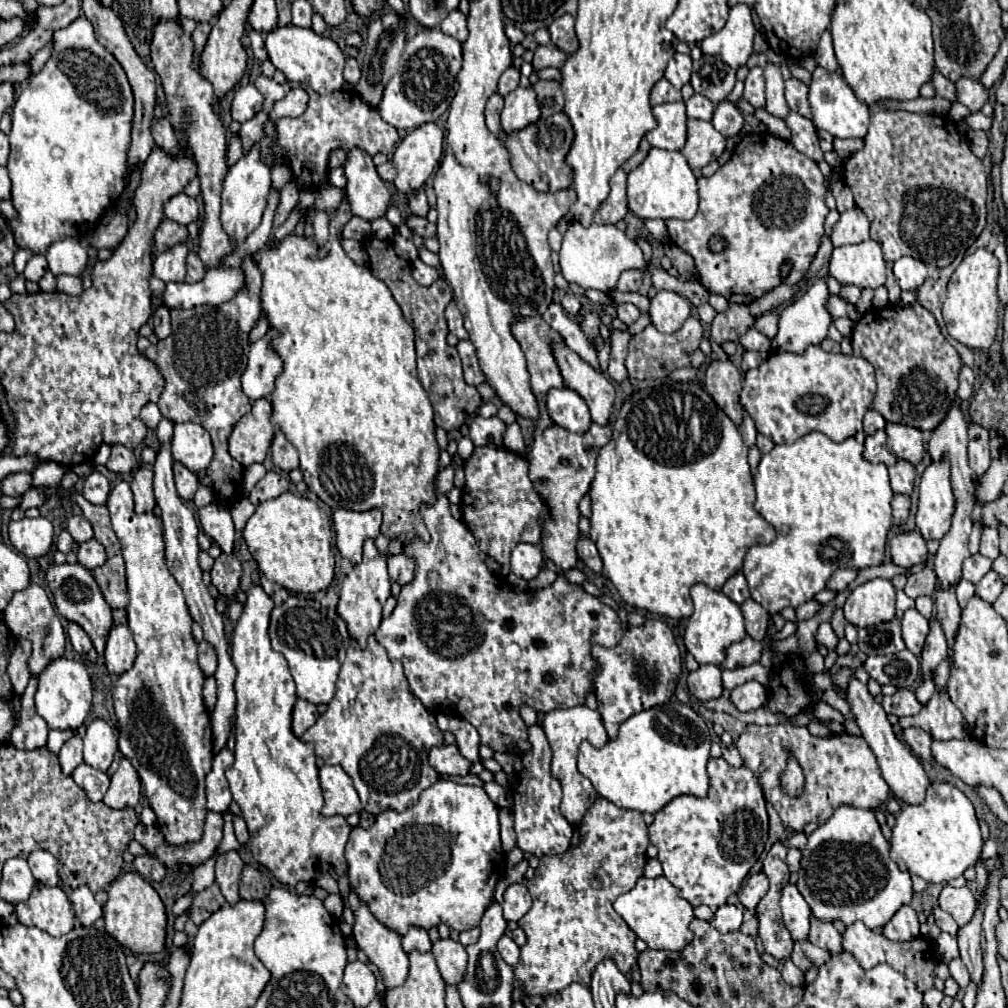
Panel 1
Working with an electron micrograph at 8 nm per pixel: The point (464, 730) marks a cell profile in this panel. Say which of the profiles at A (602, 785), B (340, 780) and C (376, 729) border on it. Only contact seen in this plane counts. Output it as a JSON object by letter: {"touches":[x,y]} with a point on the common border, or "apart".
{"A":"apart","B":"apart","C":{"touches":[438,724]}}

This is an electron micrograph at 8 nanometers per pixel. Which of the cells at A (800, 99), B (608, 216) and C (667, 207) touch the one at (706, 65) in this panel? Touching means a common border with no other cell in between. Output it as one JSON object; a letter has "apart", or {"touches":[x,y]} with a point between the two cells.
{"A":"apart","B":"apart","C":"apart"}

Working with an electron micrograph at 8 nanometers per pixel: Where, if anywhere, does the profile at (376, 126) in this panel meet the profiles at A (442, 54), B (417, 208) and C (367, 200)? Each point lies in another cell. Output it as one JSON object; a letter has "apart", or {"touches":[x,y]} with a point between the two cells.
{"A":{"touches":[386,121]},"B":"apart","C":{"touches":[361,149]}}

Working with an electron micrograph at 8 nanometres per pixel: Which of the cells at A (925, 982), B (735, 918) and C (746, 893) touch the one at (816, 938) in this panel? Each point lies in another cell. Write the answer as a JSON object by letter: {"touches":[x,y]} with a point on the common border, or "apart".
{"A":{"touches":[841,941]},"B":"apart","C":"apart"}

